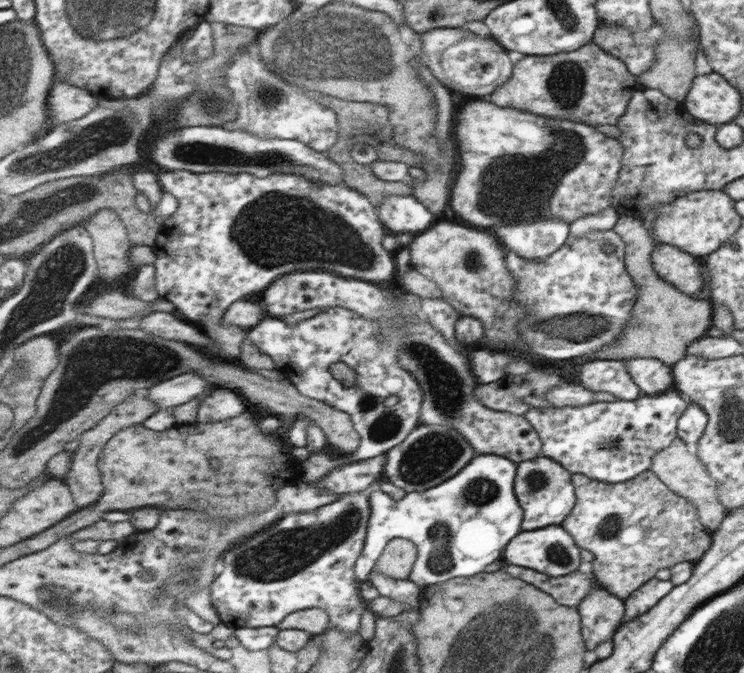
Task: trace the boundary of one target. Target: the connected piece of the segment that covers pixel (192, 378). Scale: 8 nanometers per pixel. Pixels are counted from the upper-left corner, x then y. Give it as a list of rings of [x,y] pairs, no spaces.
[[[185,373],[172,380],[166,380],[145,390],[145,396],[164,408],[179,407],[192,402],[198,395],[210,386],[206,378],[198,373]]]

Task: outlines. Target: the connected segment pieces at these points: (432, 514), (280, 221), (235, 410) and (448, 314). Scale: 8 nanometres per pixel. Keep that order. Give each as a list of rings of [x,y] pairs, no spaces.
[[[476,454],[464,470],[457,472],[452,479],[422,492],[409,492],[400,500],[394,500],[389,493],[374,491],[370,496],[371,518],[368,524],[368,539],[364,553],[357,562],[358,581],[369,579],[373,565],[380,558],[384,540],[400,537],[412,541],[417,548],[410,579],[419,590],[432,585],[445,583],[456,577],[470,577],[484,572],[486,566],[494,564],[503,556],[506,545],[514,536],[522,532],[523,510],[514,494],[514,481],[517,462],[509,457],[496,454]]]
[[[190,170],[166,171],[159,176],[166,192],[180,202],[178,211],[164,222],[161,235],[154,246],[158,260],[157,287],[160,297],[171,300],[177,311],[188,321],[201,327],[216,346],[204,347],[214,356],[226,360],[239,356],[246,330],[234,325],[223,325],[222,316],[229,306],[246,300],[248,294],[264,290],[282,274],[322,268],[310,272],[334,272],[342,276],[360,278],[394,286],[394,260],[382,248],[382,226],[374,214],[374,206],[367,196],[344,185],[331,185],[313,181],[298,173],[276,173],[257,177],[252,173],[209,172]]]
[[[216,388],[208,400],[203,400],[198,407],[198,422],[216,422],[238,416],[244,406],[240,402],[238,391]]]
[[[422,299],[422,308],[426,310],[428,323],[442,333],[450,345],[456,345],[455,323],[461,318],[460,313],[441,299]]]

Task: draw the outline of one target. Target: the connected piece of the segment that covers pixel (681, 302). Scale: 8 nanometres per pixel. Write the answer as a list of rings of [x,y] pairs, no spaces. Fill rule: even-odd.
[[[635,215],[624,216],[614,225],[626,243],[625,262],[627,271],[639,288],[636,302],[630,313],[630,321],[624,327],[624,334],[618,342],[604,345],[592,354],[583,354],[564,364],[579,364],[580,367],[596,360],[632,360],[632,358],[654,358],[673,366],[685,356],[686,347],[702,337],[718,336],[720,332],[713,326],[713,310],[710,300],[694,300],[677,290],[667,280],[662,280],[653,269],[651,254],[654,249],[653,239],[644,228],[643,222]]]

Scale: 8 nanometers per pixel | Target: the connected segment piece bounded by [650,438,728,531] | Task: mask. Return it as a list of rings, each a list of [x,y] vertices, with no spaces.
[[[678,438],[670,447],[658,451],[653,456],[650,469],[652,472],[657,473],[657,476],[668,488],[692,501],[701,510],[699,515],[702,524],[705,524],[706,528],[710,528],[711,531],[715,531],[726,518],[728,510],[717,498],[717,484],[709,476],[705,464],[702,464],[698,458],[697,449],[695,444],[686,444]]]

